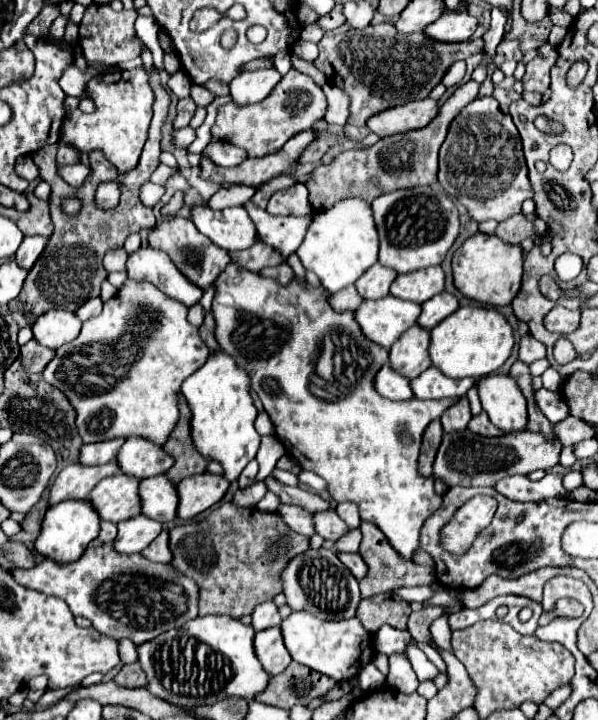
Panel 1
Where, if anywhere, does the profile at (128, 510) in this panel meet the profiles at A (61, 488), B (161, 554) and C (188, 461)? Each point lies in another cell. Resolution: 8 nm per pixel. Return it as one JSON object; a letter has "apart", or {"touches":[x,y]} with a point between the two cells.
{"A":{"touches":[101,480]},"B":"apart","C":"apart"}

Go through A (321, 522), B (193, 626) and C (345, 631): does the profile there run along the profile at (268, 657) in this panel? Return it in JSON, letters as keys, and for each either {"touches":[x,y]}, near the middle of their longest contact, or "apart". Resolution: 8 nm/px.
{"A":"apart","B":{"touches":[258,657]},"C":{"touches":[284,643]}}

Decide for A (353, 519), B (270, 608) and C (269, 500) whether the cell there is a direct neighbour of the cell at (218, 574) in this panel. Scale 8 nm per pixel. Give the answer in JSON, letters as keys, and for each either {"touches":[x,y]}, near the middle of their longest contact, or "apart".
{"A":"apart","B":{"touches":[259,604]},"C":{"touches":[264,510]}}

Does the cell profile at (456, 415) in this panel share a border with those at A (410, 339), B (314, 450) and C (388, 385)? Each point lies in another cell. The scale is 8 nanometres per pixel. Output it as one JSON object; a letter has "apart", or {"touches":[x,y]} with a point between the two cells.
{"A":"apart","B":{"touches":[447,408]},"C":"apart"}

